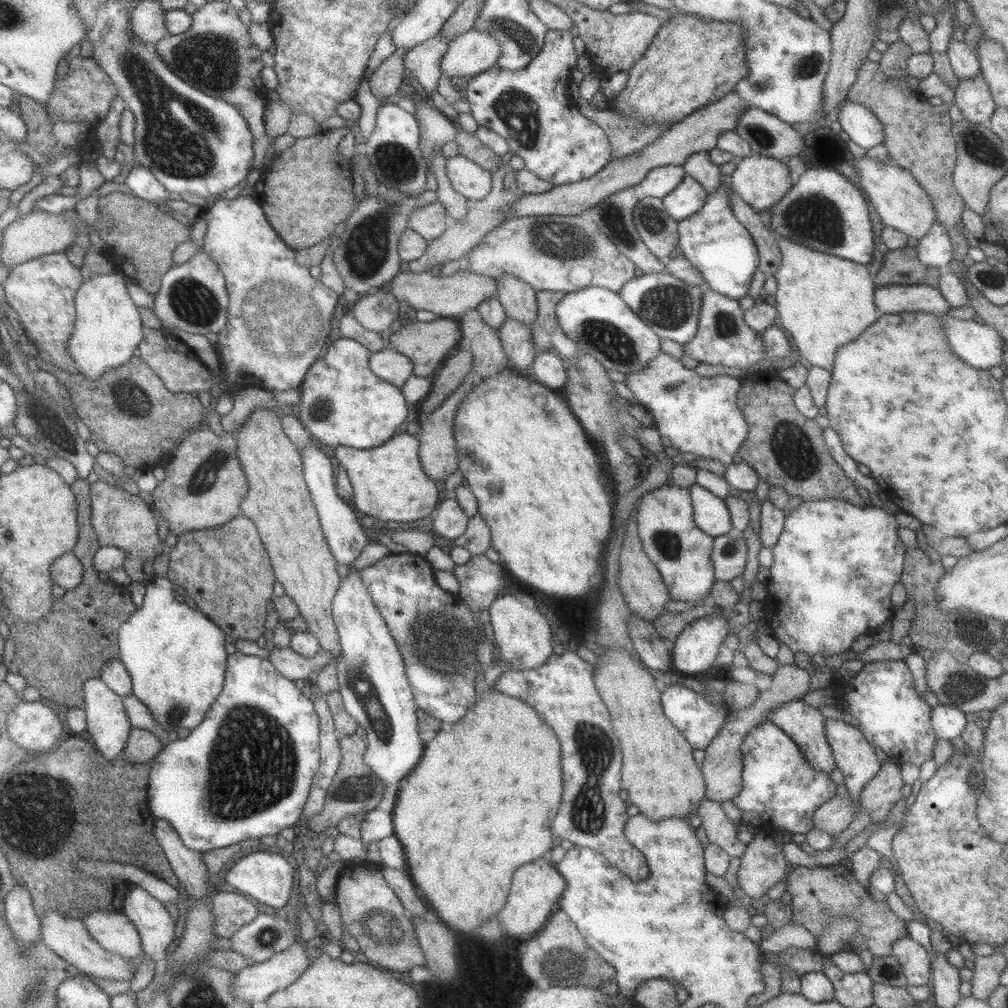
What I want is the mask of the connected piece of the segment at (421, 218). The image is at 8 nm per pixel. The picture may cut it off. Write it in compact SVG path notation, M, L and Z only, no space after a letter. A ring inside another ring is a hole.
M438 200L417 208L409 218L409 227L427 241L440 237L450 223L445 206Z

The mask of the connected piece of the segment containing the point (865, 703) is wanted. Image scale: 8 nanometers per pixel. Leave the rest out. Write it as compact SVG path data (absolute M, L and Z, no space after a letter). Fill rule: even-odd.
M884 660L866 663L861 671L846 681L834 675L828 687L835 704L848 708L849 713L860 722L860 730L876 747L882 749L900 766L912 762L921 766L933 758L936 731L931 725L933 709L920 697L914 687L910 669L902 660Z

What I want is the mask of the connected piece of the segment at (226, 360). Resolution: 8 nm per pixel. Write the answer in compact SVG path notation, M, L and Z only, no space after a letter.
M240 194L234 199L224 197L223 199L213 201L202 209L199 219L201 218L206 220L207 226L205 241L202 246L203 250L206 251L221 268L221 271L225 276L227 293L229 294L227 324L226 327L219 332L218 341L215 344L219 355L221 356L223 370L223 374L216 378L216 382L224 383L225 387L228 387L233 391L238 390L240 387L261 387L262 389L272 391L274 394L290 388L298 388L302 384L306 373L310 370L310 365L314 364L326 354L326 347L329 343L328 332L330 332L330 318L332 318L332 312L334 312L334 308L336 308L336 304L338 304L338 294L321 283L320 279L316 280L315 278L312 278L309 268L304 268L297 264L295 261L295 250L290 248L280 238L280 235L274 228L272 228L272 225L266 218L262 204L256 199L254 194L247 196Z

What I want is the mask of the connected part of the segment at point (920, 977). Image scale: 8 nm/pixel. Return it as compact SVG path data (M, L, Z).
M906 936L893 942L893 955L902 965L910 986L930 985L932 976L930 951Z

